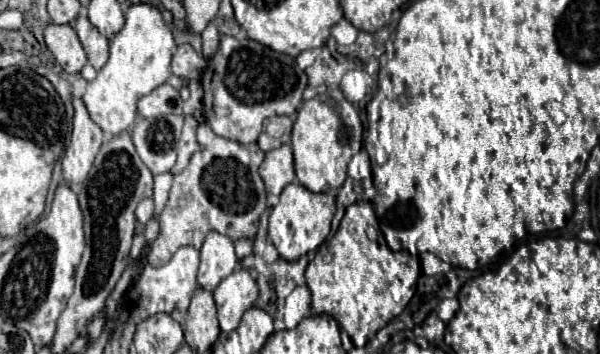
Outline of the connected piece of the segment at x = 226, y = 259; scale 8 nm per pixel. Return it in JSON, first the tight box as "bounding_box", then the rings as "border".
{"bounding_box":[197,232,239,290],"border":[[[209,232],[201,246],[201,266],[197,280],[205,290],[213,290],[225,276],[235,270],[237,264],[239,258],[235,256],[233,242],[219,232]]]}

